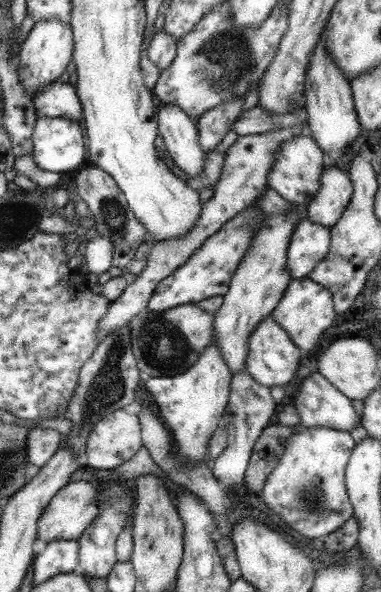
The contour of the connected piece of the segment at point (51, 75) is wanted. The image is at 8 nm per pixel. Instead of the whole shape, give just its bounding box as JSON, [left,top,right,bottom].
[16,19,73,96]

